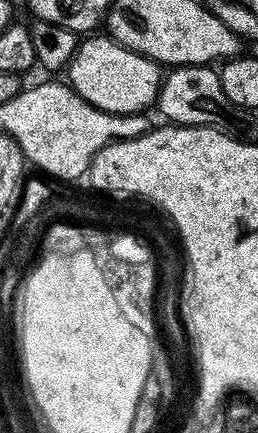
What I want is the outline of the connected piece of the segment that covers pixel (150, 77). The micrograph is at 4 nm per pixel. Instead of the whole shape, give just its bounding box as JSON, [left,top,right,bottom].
[68,35,164,116]

